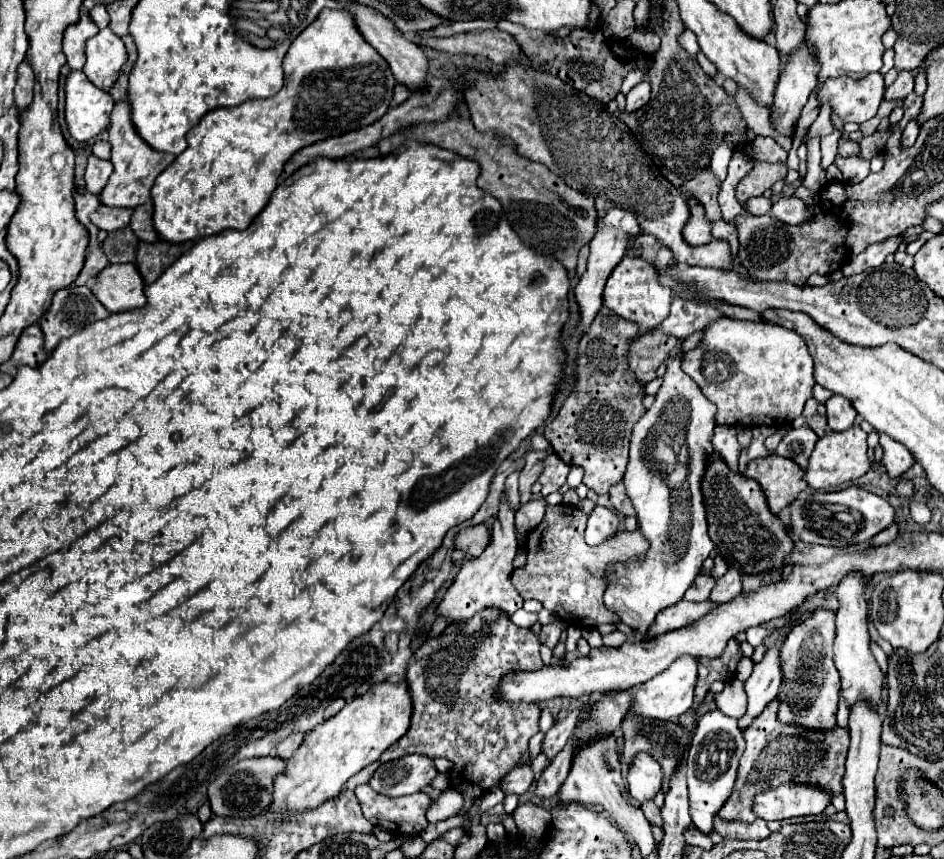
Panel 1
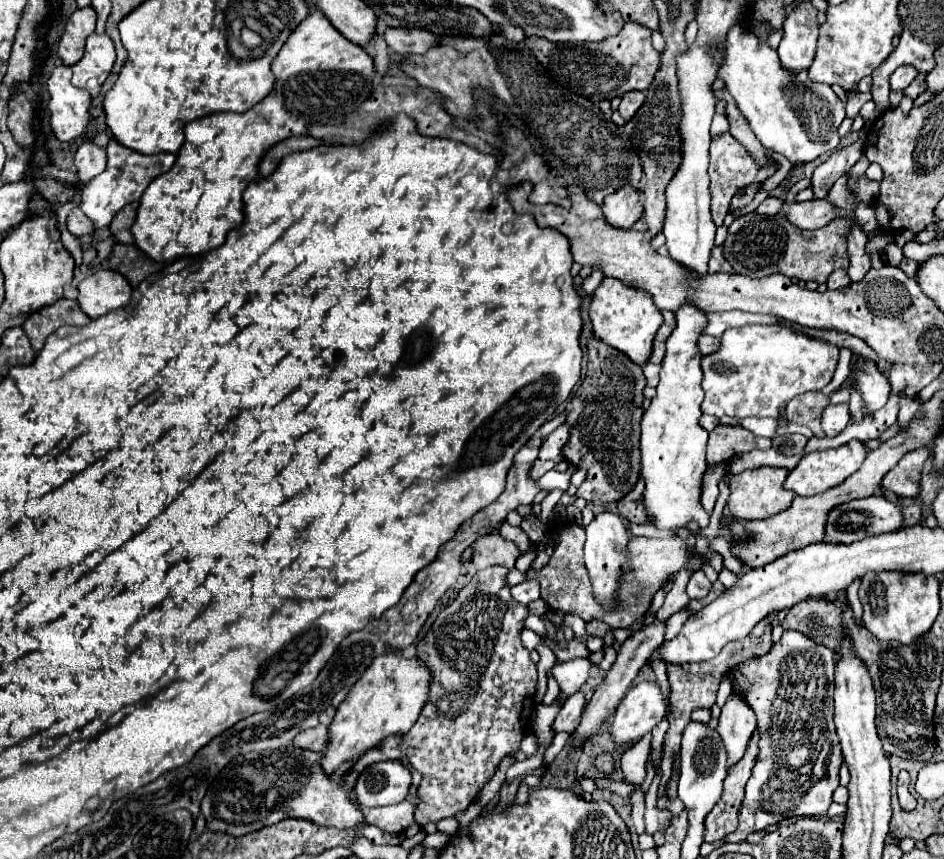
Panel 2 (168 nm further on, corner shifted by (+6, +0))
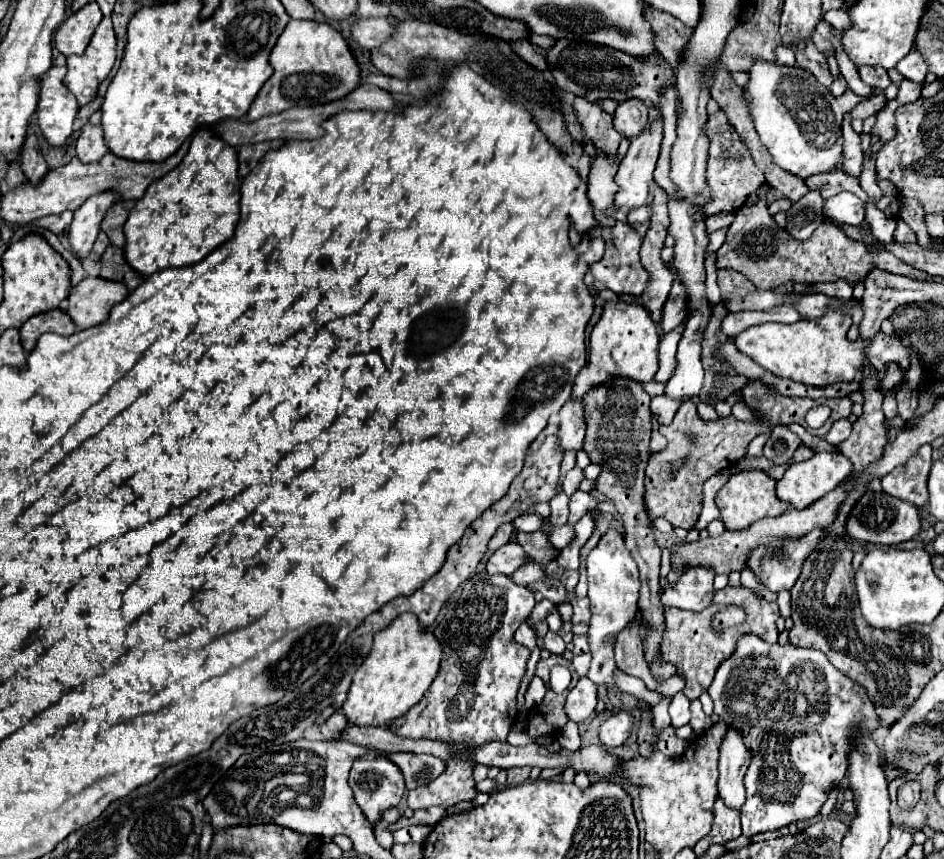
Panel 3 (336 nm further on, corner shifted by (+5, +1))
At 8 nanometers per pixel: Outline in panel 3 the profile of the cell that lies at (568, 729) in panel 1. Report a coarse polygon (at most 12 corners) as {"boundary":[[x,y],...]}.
{"boundary":[[581,677],[567,695],[567,717],[581,723],[597,705],[597,685]]}

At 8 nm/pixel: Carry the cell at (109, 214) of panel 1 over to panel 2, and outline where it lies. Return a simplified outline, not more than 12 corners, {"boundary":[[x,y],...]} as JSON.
{"boundary":[[78,206],[72,208],[66,228],[74,236],[94,232],[92,222]]}

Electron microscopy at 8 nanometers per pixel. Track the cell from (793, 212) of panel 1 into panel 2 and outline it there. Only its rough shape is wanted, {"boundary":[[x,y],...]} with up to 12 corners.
{"boundary":[[828,200],[784,202],[786,218],[816,230],[836,218]]}

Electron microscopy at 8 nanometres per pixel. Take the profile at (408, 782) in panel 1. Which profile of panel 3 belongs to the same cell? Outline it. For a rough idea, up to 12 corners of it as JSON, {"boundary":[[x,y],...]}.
{"boundary":[[387,757],[357,759],[349,785],[371,823],[399,805],[401,769]]}

